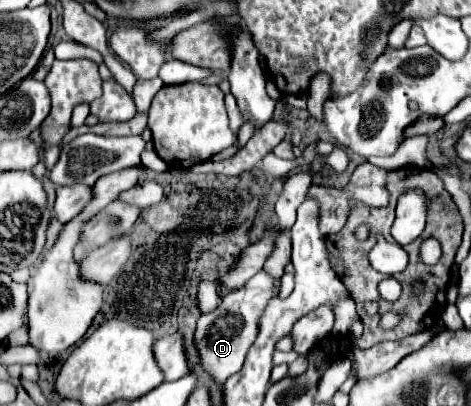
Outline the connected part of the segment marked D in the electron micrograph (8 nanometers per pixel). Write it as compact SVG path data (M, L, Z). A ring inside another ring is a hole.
M260 270L256 276L252 276L242 288L226 294L220 302L220 306L208 314L202 314L198 318L196 328L196 346L202 358L202 366L208 374L212 374L218 382L228 380L232 374L240 370L244 364L244 358L248 354L248 348L252 346L252 340L256 340L258 334L258 322L264 314L268 302L280 294L280 288L276 288L276 280Z

